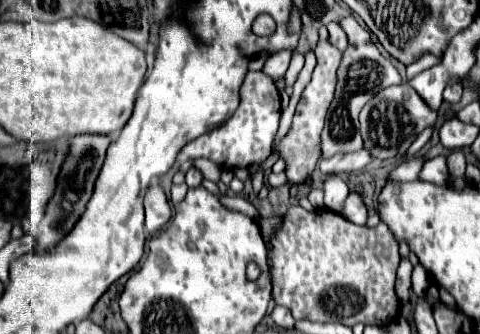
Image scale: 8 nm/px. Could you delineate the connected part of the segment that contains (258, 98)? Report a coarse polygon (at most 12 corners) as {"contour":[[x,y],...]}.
{"contour":[[263,71],[247,73],[239,109],[193,139],[187,159],[229,169],[271,155],[281,101]]}

